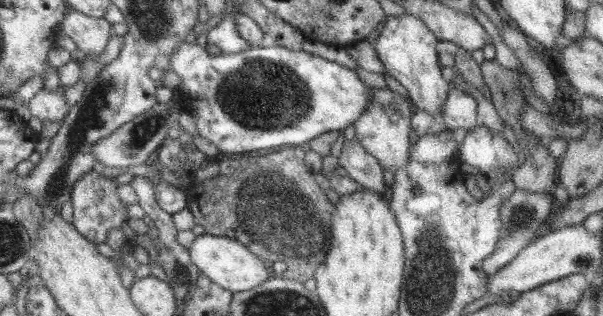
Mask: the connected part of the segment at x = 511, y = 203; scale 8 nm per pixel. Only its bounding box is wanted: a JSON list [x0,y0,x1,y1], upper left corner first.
[482,187,552,276]

